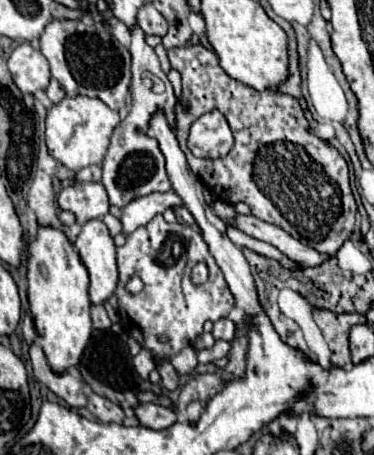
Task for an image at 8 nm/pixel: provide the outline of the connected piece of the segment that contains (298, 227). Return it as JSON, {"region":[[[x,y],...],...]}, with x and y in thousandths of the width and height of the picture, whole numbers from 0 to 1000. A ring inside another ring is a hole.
{"region":[[[495,99],[452,112],[457,147],[484,160],[489,174],[489,222],[505,226],[505,244],[489,244],[484,226],[473,231],[473,305],[484,332],[500,341],[500,358],[511,376],[559,411],[570,433],[607,446],[660,446],[671,455],[671,473],[709,490],[730,490],[767,508],[778,521],[799,525],[810,538],[837,543],[853,556],[896,560],[896,552],[917,538],[922,525],[939,521],[949,499],[955,446],[944,437],[933,411],[933,371],[928,354],[906,341],[901,327],[880,323],[864,305],[826,292],[826,270],[810,253],[810,240],[789,213],[746,209],[730,200],[682,200],[676,191],[618,174],[586,143],[586,125],[548,108],[543,99]],[[580,240],[612,266],[623,288],[623,327],[591,349],[527,349],[500,327],[500,297],[511,270],[543,248]]]}

